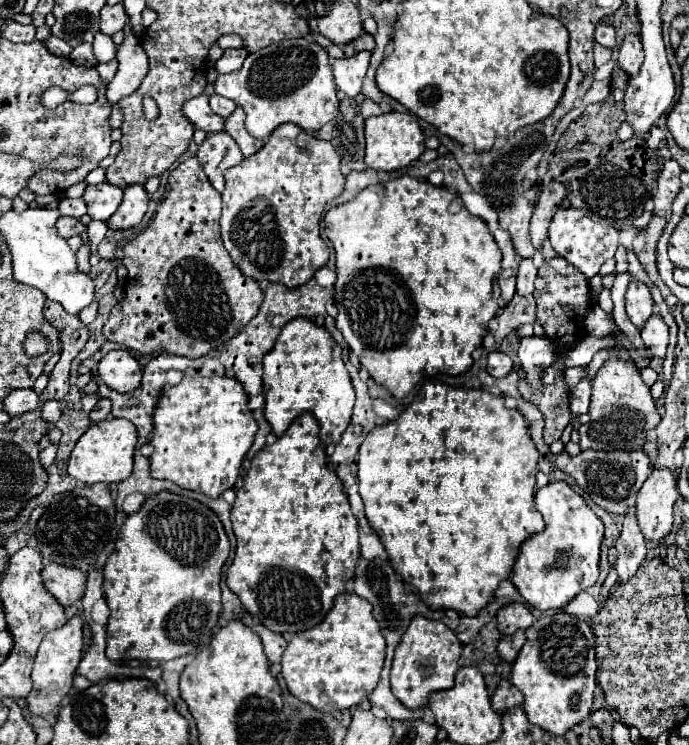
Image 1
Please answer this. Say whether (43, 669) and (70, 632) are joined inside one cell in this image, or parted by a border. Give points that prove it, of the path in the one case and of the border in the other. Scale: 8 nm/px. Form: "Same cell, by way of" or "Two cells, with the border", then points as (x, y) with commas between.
Same cell, by way of (55, 649)

